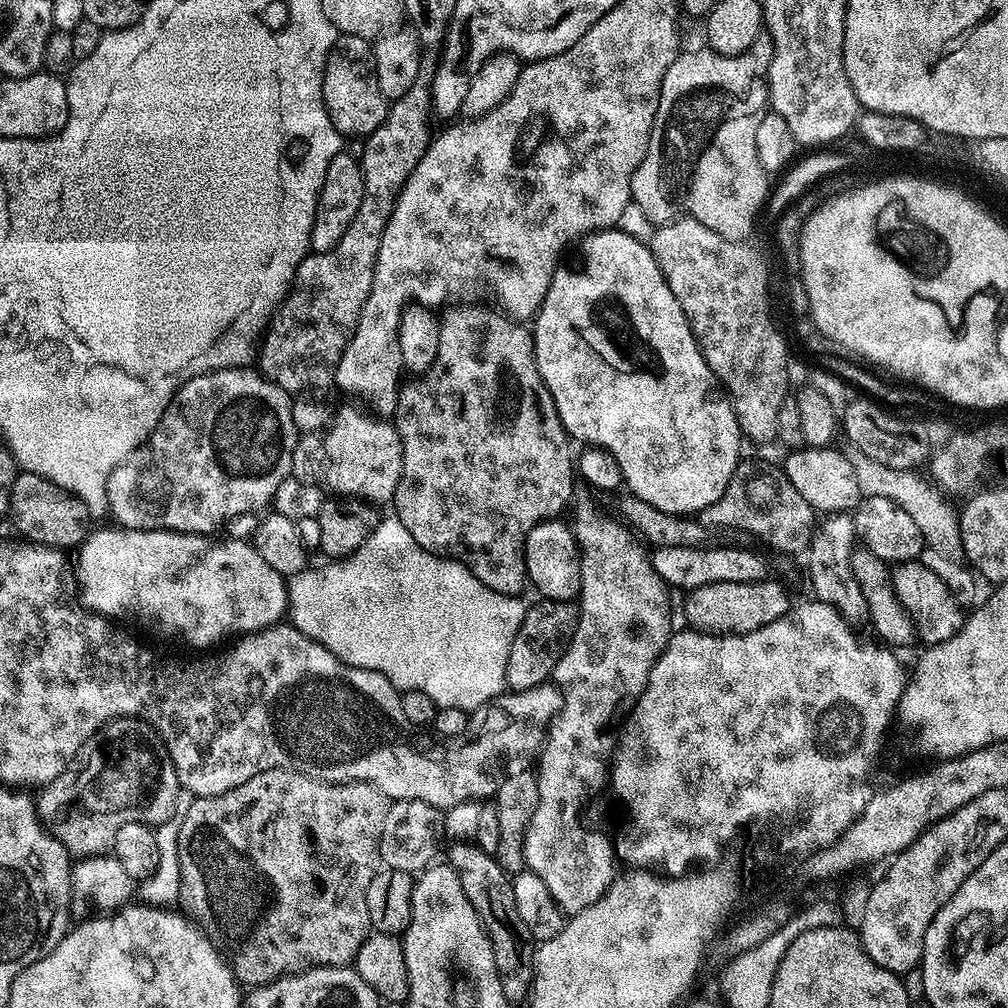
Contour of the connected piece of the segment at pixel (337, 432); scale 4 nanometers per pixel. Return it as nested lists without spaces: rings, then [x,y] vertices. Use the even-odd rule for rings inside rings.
[[[348,404],[337,412],[335,409],[334,419],[323,433],[326,463],[322,480],[341,497],[367,500],[376,506],[387,505],[400,481],[404,447],[396,433],[395,423],[377,418],[371,411],[360,408]]]

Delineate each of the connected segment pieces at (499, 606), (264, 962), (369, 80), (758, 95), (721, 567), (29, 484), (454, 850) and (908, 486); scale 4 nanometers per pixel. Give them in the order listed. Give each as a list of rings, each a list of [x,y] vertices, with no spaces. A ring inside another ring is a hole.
[[[395,518],[381,519],[380,525],[373,530],[370,538],[366,538],[366,542],[362,542],[362,546],[358,546],[358,550],[354,550],[349,556],[324,563],[328,564],[322,565],[321,568],[308,566],[303,572],[287,577],[287,615],[290,617],[290,623],[298,631],[314,638],[314,642],[326,646],[330,654],[334,654],[339,660],[355,668],[382,673],[400,692],[422,690],[422,694],[427,694],[435,702],[437,709],[457,708],[471,714],[483,704],[497,699],[505,691],[504,675],[506,662],[510,658],[510,646],[514,642],[514,634],[518,634],[518,626],[522,626],[522,618],[526,611],[526,604],[523,604],[520,596],[507,596],[498,590],[490,590],[490,586],[483,584],[465,564],[427,552],[422,546],[418,546],[418,542],[414,542],[410,530],[406,530],[406,526],[402,526],[402,522]]]
[[[275,768],[262,770],[262,774],[254,774],[254,778],[246,778],[242,786],[234,786],[234,790],[226,790],[221,796],[197,796],[183,809],[184,821],[178,834],[178,862],[182,874],[179,903],[183,911],[204,929],[208,939],[223,949],[233,966],[236,979],[243,985],[270,984],[281,976],[306,972],[309,968],[342,968],[355,961],[362,942],[366,942],[373,931],[370,910],[366,910],[366,890],[370,890],[370,882],[374,882],[382,868],[380,835],[389,803],[388,796],[382,794],[378,786],[368,784],[365,780],[331,784],[293,768]]]
[[[341,35],[324,67],[324,105],[341,137],[367,138],[386,118],[389,101],[378,90],[373,45],[357,36]]]
[[[762,30],[758,38],[754,38],[754,46],[737,56],[723,56],[701,46],[697,52],[681,51],[668,67],[662,78],[648,149],[632,179],[631,203],[642,206],[652,224],[659,226],[677,218],[687,218],[710,226],[710,230],[722,234],[722,238],[749,239],[756,219],[765,211],[770,193],[770,176],[762,170],[762,162],[758,162],[754,137],[764,113],[770,108],[768,71],[773,54],[774,42],[767,30]]]
[[[662,546],[651,549],[650,559],[654,570],[672,590],[691,590],[714,582],[754,582],[769,575],[768,568],[758,553],[751,552],[748,548],[714,547]]]
[[[21,471],[16,475],[10,490],[8,512],[12,516],[13,526],[25,536],[25,541],[47,548],[79,549],[90,531],[90,514],[84,503],[74,493],[62,486],[54,486],[54,482],[38,474]]]
[[[452,842],[446,860],[452,869],[460,873],[466,898],[470,898],[474,910],[478,910],[480,920],[488,931],[488,937],[494,946],[494,962],[498,966],[506,998],[509,1002],[523,1001],[532,987],[532,962],[536,959],[537,945],[526,922],[522,922],[518,914],[518,906],[514,906],[512,876],[504,871],[493,853],[482,850],[474,842]]]
[[[853,451],[850,456],[861,497],[882,497],[896,502],[914,519],[920,530],[921,539],[932,550],[946,557],[958,558],[963,553],[961,546],[961,532],[959,515],[944,499],[940,498],[939,489],[933,485],[926,485],[918,478],[919,473],[914,470],[894,470],[893,467],[883,466],[872,458],[867,458],[861,452]],[[956,534],[956,538],[954,538]]]

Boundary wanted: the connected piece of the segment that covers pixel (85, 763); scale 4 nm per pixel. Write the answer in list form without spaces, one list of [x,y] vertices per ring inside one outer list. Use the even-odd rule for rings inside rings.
[[[120,716],[117,720],[109,720],[93,736],[86,738],[86,742],[82,742],[82,746],[76,751],[72,761],[62,770],[62,774],[58,774],[58,778],[54,778],[48,784],[43,785],[41,792],[44,793],[38,796],[37,811],[40,813],[40,821],[45,828],[55,836],[58,842],[62,842],[62,846],[73,857],[98,856],[107,853],[111,849],[118,830],[122,830],[122,826],[126,826],[126,822],[142,822],[153,826],[159,826],[162,822],[166,822],[177,811],[178,797],[181,791],[180,779],[174,770],[174,762],[170,758],[166,746],[160,741],[160,736],[145,720],[135,716]]]

